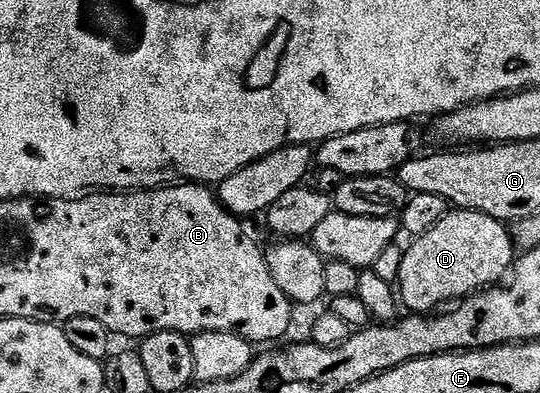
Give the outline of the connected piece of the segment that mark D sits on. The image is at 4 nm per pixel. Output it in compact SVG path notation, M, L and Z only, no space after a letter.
M466 208L450 210L431 226L431 230L427 230L427 234L416 237L406 250L396 280L400 303L404 307L406 304L410 313L429 314L470 292L502 283L515 263L515 240L510 229L508 232L505 228L508 227L502 221L482 212Z

